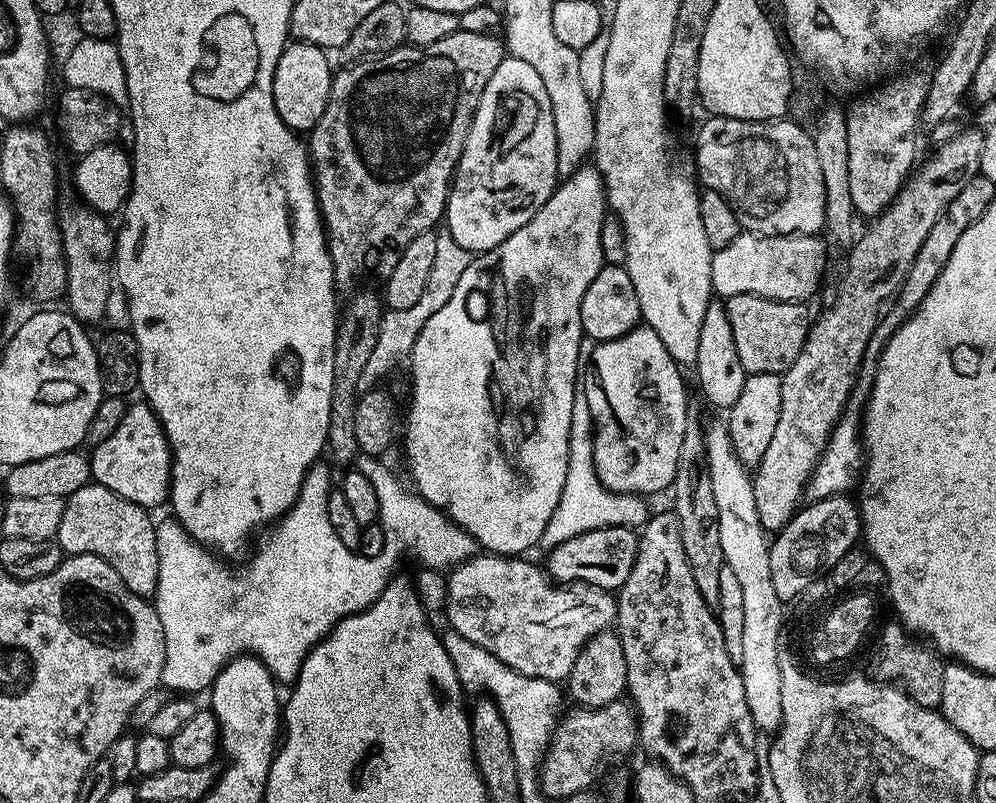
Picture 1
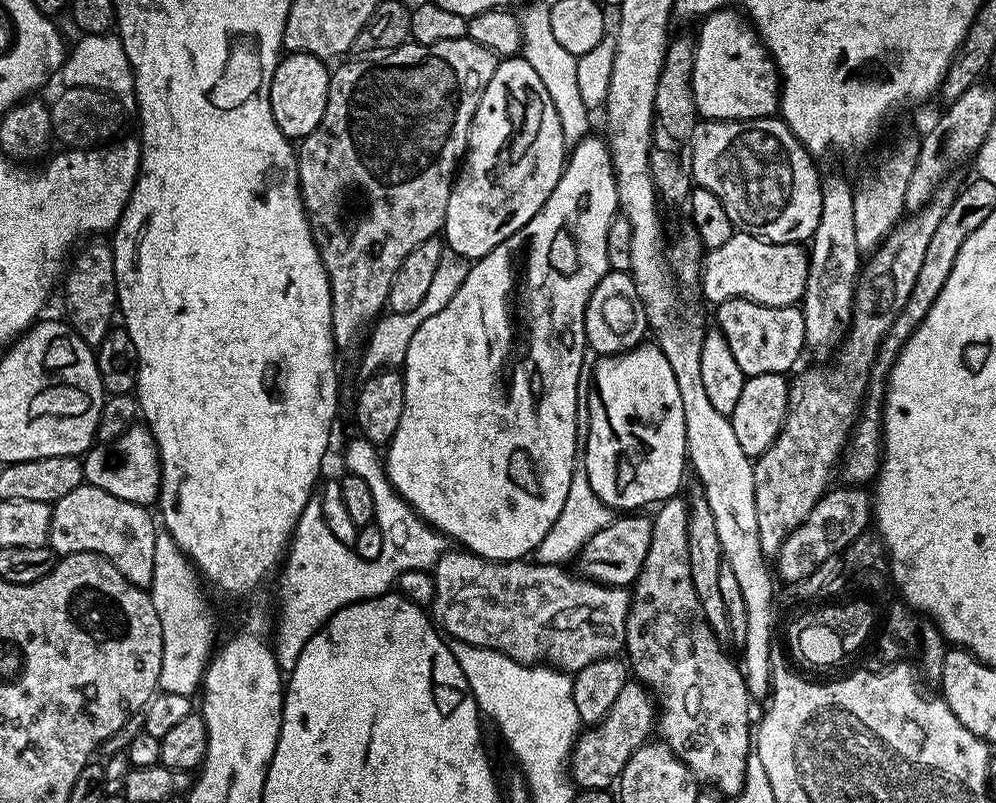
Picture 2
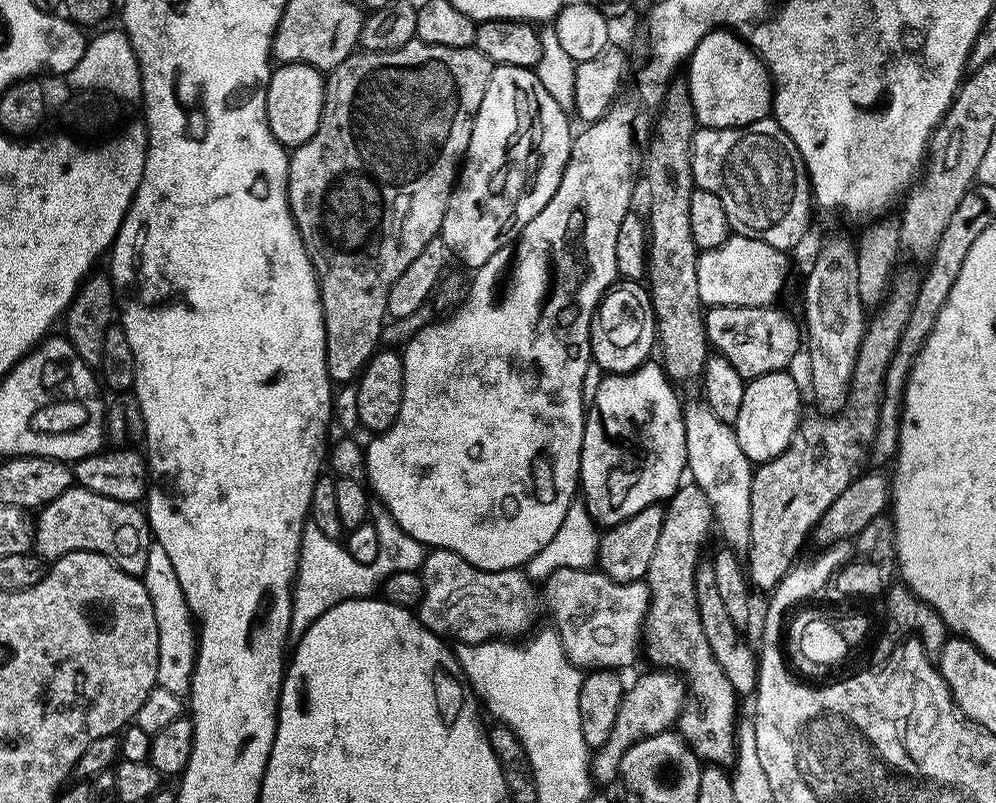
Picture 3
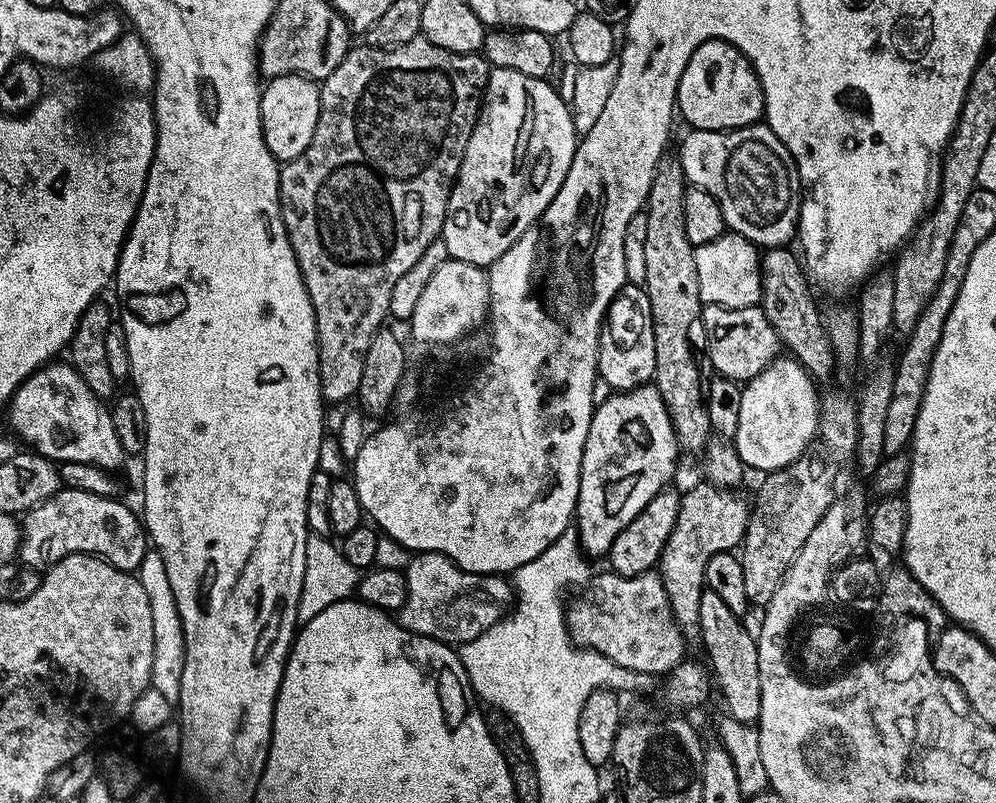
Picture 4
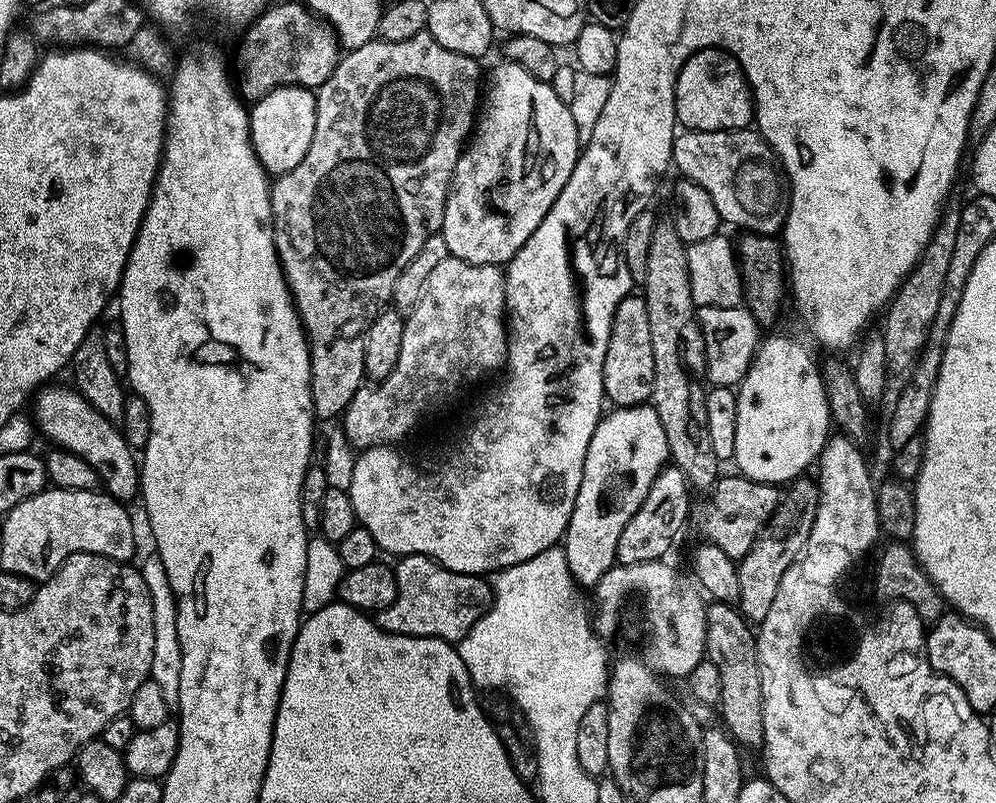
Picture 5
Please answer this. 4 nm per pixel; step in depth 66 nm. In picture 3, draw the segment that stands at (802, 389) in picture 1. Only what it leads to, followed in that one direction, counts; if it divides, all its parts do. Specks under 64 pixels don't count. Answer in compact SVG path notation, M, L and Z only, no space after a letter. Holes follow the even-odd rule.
M899 272L891 277L887 297L867 321L844 409L835 415L805 415L783 454L753 471L746 576L751 587L761 588L764 594L771 593L778 582L782 582L784 575L797 563L800 547L813 535L830 502L861 475L863 464L869 463L872 441L876 439L876 429L882 419L886 370L898 350L902 330L906 330L910 310L914 310L914 298L918 298L920 289L917 277Z

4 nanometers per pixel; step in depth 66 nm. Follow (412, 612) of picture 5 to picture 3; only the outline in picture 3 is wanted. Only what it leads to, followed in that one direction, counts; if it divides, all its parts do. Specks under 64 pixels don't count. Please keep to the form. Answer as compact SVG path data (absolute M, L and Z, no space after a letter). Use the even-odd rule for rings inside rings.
M432 550L425 555L418 569L424 589L418 605L420 623L441 638L447 632L460 642L478 644L497 638L512 638L523 624L532 620L532 592L523 571L512 570L495 579L488 578L479 592L474 585L464 585L464 572L473 571L472 563L456 552ZM496 580L496 584L494 581Z

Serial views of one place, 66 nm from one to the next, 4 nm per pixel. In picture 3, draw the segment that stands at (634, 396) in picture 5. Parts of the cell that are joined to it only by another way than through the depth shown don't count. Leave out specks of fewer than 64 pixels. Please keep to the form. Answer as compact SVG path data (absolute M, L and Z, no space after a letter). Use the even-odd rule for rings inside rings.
M623 279L612 285L605 292L596 308L590 326L590 346L595 367L605 368L608 374L632 372L641 368L649 359L648 356L657 347L655 335L640 336L644 327L650 324L651 297L647 289L639 281Z

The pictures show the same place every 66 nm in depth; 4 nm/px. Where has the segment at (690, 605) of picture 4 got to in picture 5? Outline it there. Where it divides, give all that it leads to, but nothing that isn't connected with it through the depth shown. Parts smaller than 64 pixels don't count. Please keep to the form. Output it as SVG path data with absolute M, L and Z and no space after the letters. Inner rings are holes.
M739 474L721 475L711 493L712 500L704 500L694 508L694 524L703 539L710 544L717 544L733 558L746 555L754 542L764 531L772 515L780 509L782 492L775 484L763 484Z

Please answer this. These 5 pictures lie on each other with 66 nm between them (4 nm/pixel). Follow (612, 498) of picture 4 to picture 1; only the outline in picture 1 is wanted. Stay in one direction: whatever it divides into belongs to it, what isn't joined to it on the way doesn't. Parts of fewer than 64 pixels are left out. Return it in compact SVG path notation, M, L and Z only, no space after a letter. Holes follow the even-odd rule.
M637 326L617 340L602 340L592 352L592 372L582 376L582 391L590 406L594 435L594 466L600 481L611 492L649 494L671 489L672 479L678 470L678 454L682 450L682 434L688 412L688 392L684 389L681 369L670 358L670 350L662 346L662 338L647 326Z

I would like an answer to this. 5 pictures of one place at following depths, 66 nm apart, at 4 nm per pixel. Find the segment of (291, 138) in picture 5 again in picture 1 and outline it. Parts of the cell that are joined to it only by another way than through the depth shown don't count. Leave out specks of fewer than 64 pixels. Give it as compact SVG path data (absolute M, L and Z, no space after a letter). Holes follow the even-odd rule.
M289 42L278 58L278 66L274 70L274 106L278 110L278 118L282 118L282 122L286 122L286 126L297 134L311 133L312 127L322 118L322 110L326 110L334 75L334 68L328 65L328 56L325 49L313 44Z

